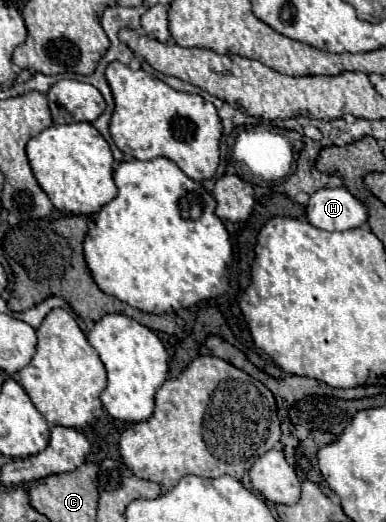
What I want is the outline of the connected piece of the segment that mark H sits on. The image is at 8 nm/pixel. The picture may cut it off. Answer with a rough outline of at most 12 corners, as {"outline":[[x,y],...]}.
{"outline":[[347,188],[311,194],[307,218],[329,232],[367,222]]}

